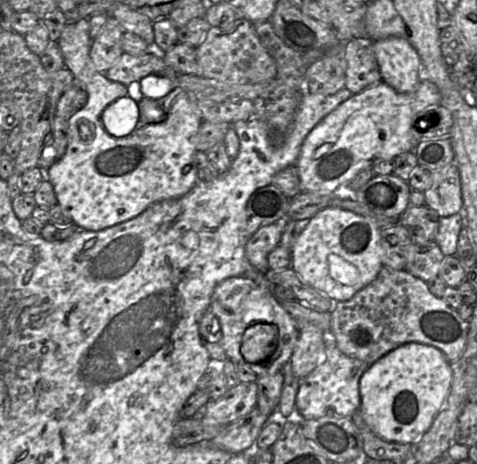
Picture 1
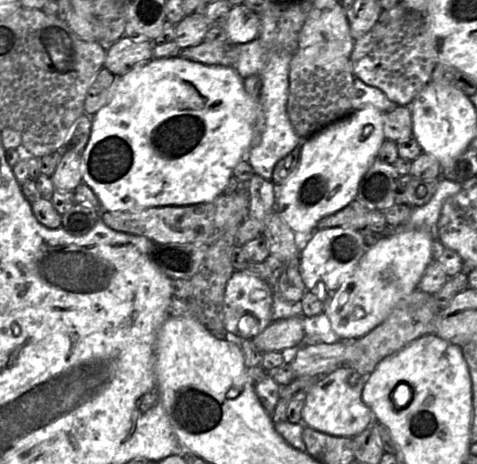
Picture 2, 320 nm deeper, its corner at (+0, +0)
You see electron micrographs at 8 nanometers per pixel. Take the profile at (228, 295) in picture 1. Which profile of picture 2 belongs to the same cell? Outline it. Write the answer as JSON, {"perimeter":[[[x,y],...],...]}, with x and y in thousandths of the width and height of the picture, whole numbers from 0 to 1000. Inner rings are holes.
{"perimeter":[[[491,584],[476,608],[470,634],[468,672],[474,713],[509,731],[532,728],[574,692],[572,657],[572,623],[558,606],[522,588]]]}

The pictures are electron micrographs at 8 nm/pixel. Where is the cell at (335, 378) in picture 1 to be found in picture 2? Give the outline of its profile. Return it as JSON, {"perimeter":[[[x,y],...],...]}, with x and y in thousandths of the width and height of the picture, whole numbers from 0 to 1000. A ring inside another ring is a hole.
{"perimeter":[[[732,789],[677,810],[642,849],[633,912],[696,940],[751,938],[780,914],[780,884],[759,862],[763,830],[761,810]]]}

